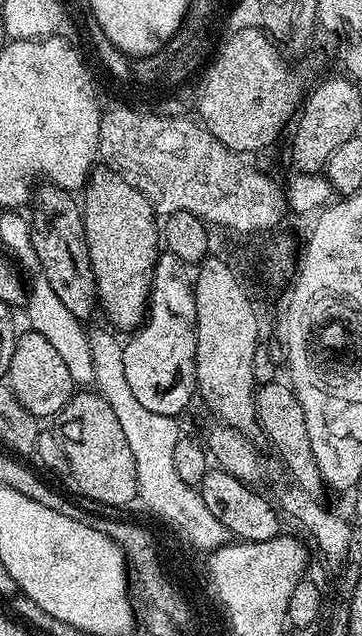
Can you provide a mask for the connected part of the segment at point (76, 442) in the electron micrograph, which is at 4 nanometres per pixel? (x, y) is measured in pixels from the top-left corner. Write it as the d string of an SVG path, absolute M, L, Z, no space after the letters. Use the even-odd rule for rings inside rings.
M81 390L73 394L65 408L55 418L56 431L69 464L69 476L77 476L83 488L82 497L115 508L123 508L134 490L133 452L129 440L118 423L113 408L101 394Z

